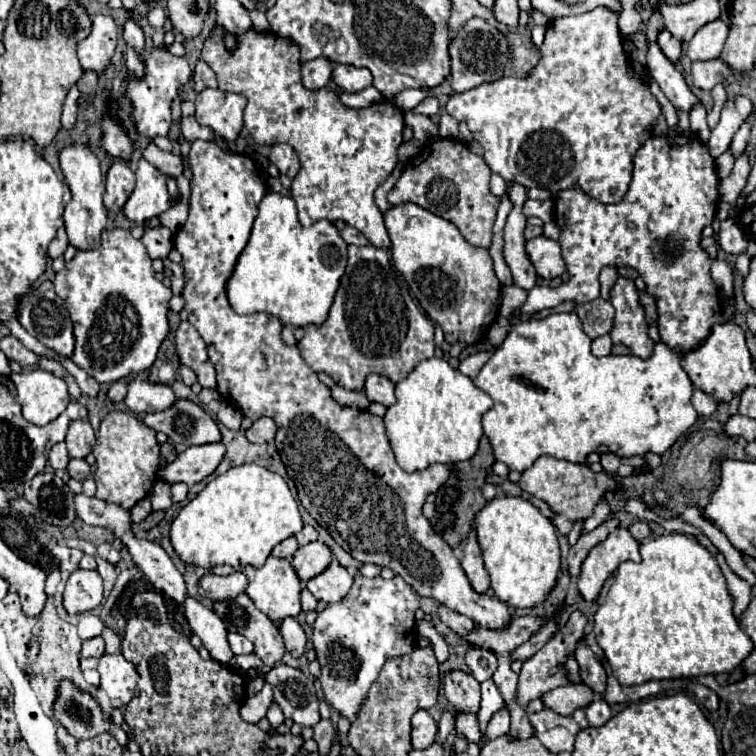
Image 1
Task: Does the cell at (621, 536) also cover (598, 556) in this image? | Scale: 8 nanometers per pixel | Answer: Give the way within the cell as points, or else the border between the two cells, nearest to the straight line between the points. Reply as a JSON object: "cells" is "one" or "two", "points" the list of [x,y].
{"cells":"one","points":[[613,556]]}

